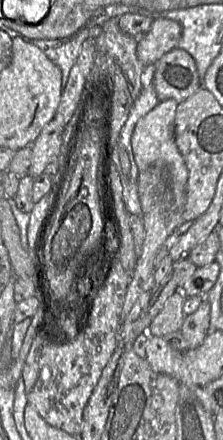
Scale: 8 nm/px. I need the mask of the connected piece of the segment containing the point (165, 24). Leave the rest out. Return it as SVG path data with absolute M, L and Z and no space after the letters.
M155 19L149 31L138 39L137 57L144 65L154 65L165 53L177 47L181 25L171 19Z

